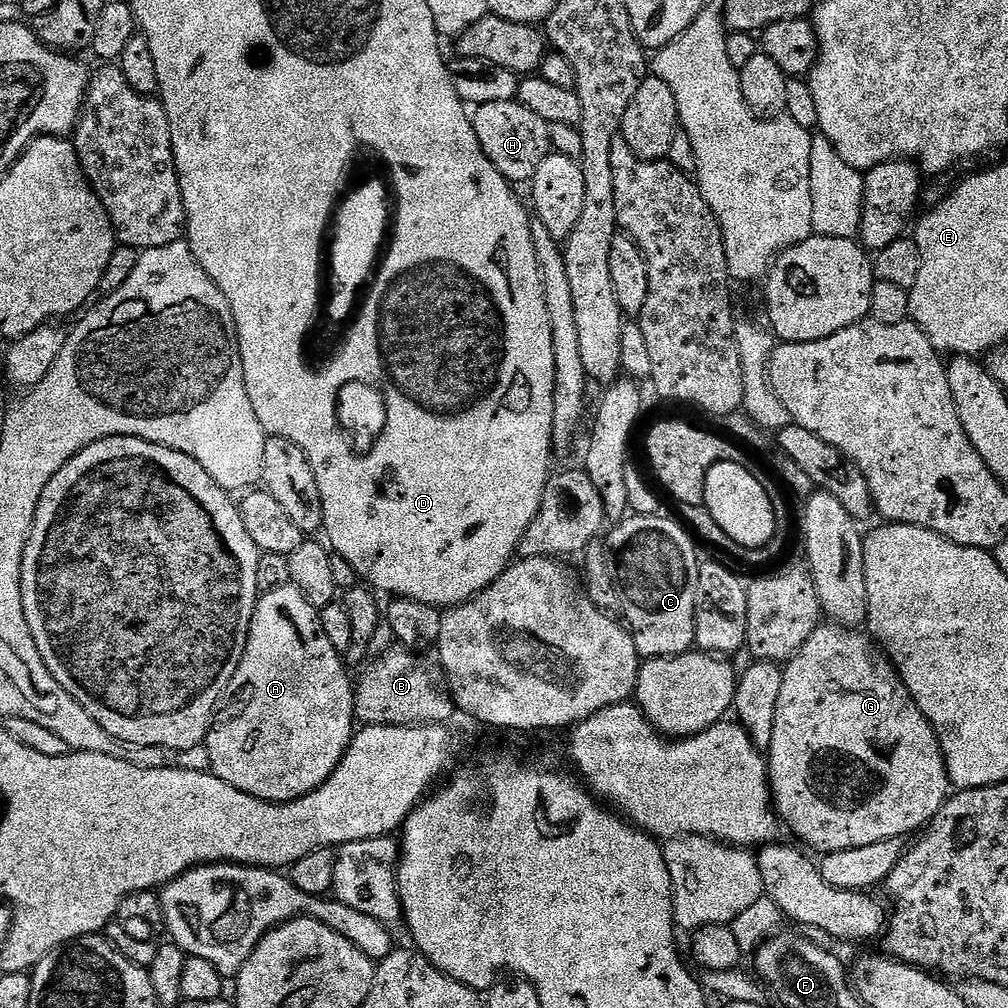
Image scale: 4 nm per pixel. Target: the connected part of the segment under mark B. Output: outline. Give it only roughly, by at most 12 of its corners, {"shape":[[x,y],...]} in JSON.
{"shape":[[393,648],[354,690],[361,725],[446,724],[435,657]]}

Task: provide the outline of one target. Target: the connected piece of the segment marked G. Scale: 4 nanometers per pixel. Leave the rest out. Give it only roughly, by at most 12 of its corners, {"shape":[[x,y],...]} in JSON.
{"shape":[[863,631],[787,661],[772,803],[819,854],[908,838],[944,751]]}

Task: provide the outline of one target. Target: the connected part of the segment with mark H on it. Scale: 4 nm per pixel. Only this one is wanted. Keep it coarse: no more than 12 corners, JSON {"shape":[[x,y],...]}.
{"shape":[[516,100],[470,119],[486,158],[513,186],[552,152],[550,126]]}

